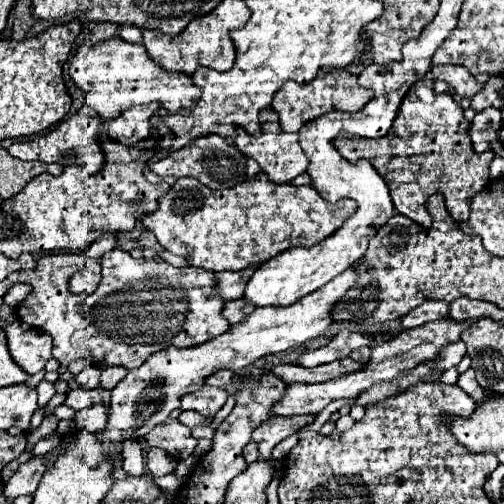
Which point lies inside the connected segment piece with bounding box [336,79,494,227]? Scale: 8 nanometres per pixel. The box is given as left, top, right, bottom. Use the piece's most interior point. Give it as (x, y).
(427, 151)

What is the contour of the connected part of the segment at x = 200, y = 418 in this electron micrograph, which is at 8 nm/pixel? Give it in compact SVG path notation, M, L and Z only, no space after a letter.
M182 411L180 413L180 417L178 417L186 427L190 427L190 429L194 429L196 425L202 425L202 423L208 423L212 417L204 417L204 415L200 415L200 413L196 413L196 411Z

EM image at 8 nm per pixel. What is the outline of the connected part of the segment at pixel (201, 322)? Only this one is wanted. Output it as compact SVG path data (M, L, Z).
M112 249L102 257L102 281L94 293L74 295L68 291L68 279L85 263L85 253L49 253L38 259L38 265L30 271L16 271L8 279L32 285L32 293L18 305L18 317L54 339L54 357L68 365L78 357L92 359L100 369L108 365L124 365L128 369L140 367L144 359L166 347L196 347L230 329L228 321L220 315L224 301L214 289L214 275L196 267L172 267L166 261L132 259L128 251Z

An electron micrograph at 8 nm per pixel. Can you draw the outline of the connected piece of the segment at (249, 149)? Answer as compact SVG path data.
M238 127L236 147L244 155L254 157L272 183L290 183L308 167L308 157L300 147L297 133L275 134L263 128L262 134L254 137Z

